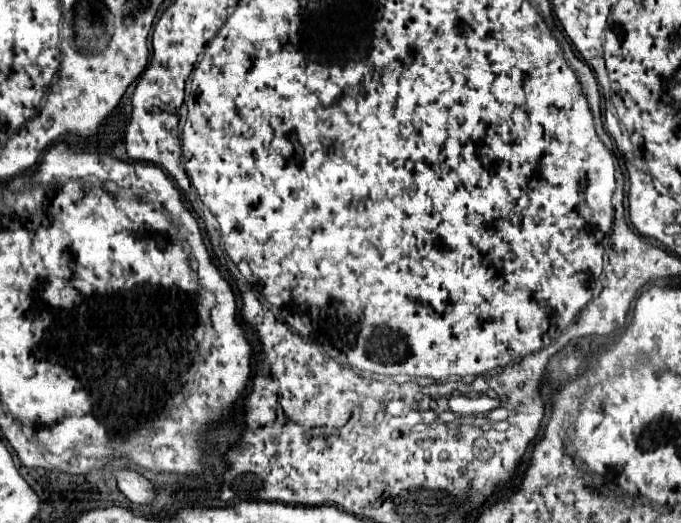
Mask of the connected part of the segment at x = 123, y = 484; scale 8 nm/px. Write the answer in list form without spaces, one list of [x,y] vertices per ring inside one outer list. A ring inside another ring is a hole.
[[[122,468],[116,472],[116,482],[120,492],[132,500],[134,504],[152,504],[154,500],[154,490],[150,486],[150,482],[138,474],[136,470],[130,468]]]

